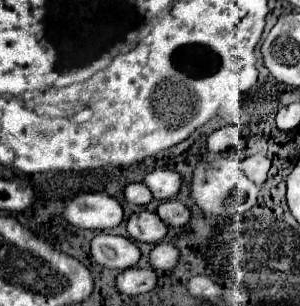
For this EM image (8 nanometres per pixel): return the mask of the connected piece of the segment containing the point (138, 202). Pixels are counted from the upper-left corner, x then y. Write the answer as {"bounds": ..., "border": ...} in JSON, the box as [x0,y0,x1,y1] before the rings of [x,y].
{"bounds":[124,184,152,206],"border":[[[128,184],[124,188],[124,198],[128,204],[134,204],[134,206],[146,206],[150,200],[152,200],[152,192],[142,184]]]}

